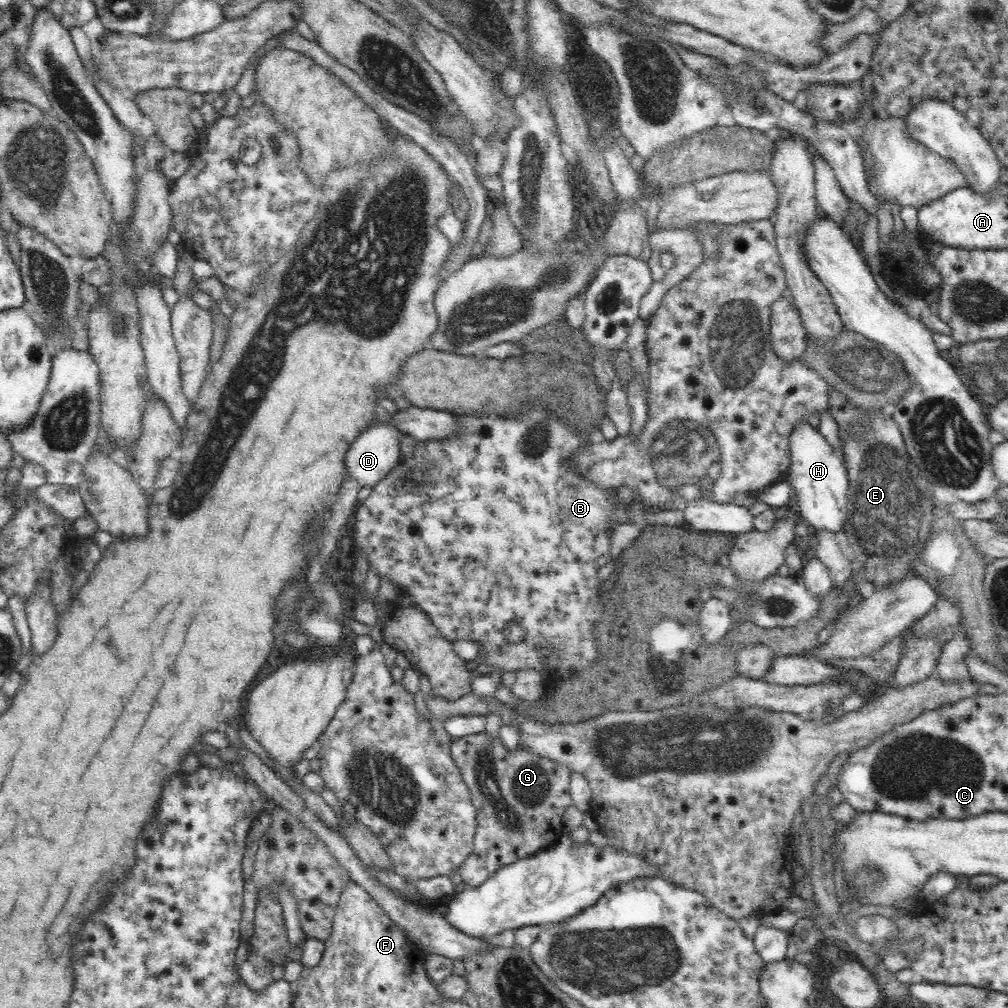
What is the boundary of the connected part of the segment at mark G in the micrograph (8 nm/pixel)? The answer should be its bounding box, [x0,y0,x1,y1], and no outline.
[450,731,572,887]

